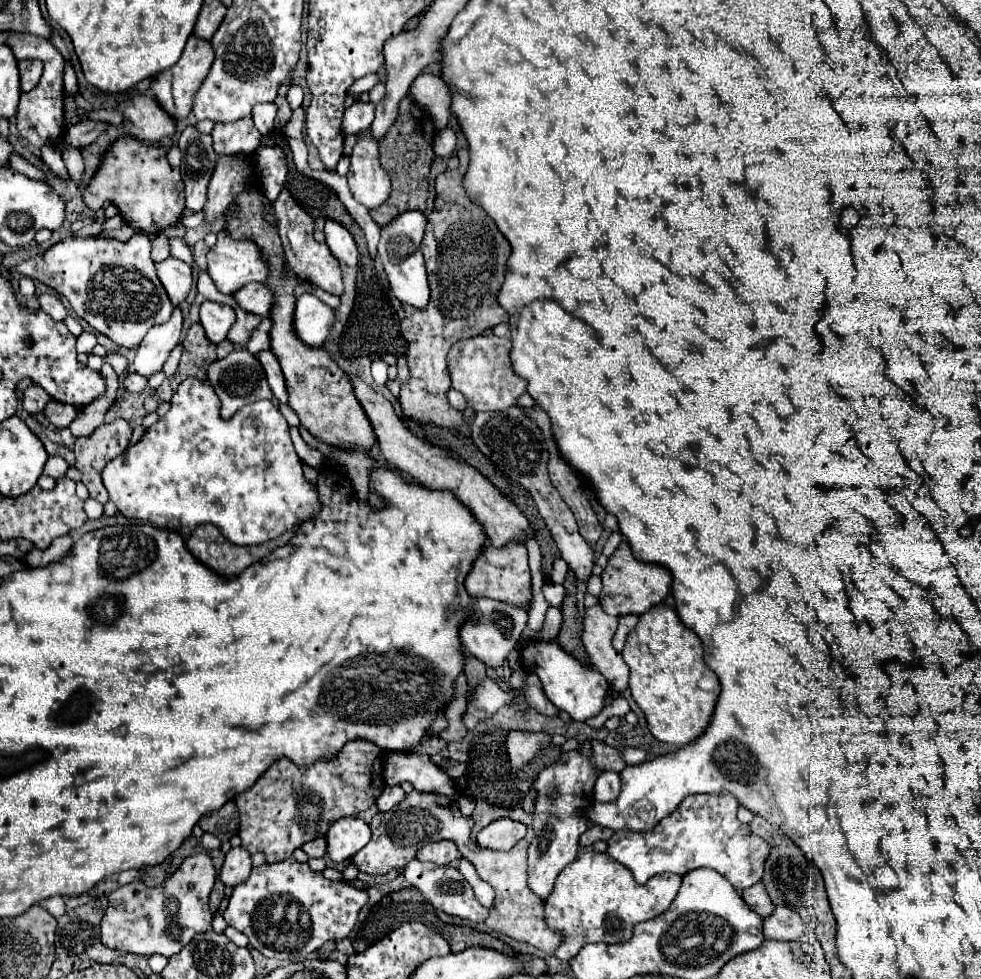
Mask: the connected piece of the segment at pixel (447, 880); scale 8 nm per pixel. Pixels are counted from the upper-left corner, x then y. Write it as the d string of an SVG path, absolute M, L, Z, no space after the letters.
M411 860L405 870L403 870L403 876L405 880L417 888L423 898L435 908L435 910L441 910L449 916L457 916L457 918L463 918L467 922L485 922L487 918L487 910L479 904L479 900L475 898L469 882L461 876L461 872L453 866L439 866L439 864L433 864L433 862L421 862L421 860Z

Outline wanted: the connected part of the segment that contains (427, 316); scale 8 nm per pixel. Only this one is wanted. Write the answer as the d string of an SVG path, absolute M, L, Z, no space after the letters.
M463 148L457 152L459 156L459 168L457 170L445 170L435 178L435 188L437 188L437 198L435 198L435 208L429 214L425 238L423 238L423 256L427 264L427 276L431 284L431 300L425 310L417 310L411 306L405 308L405 318L401 320L401 332L405 340L411 338L411 352L407 354L407 364L411 368L411 380L401 386L401 408L403 414L413 418L415 422L423 424L433 424L437 428L459 428L465 424L465 416L461 410L455 410L449 400L447 392L451 390L451 374L447 370L447 354L453 348L453 344L473 338L483 334L485 330L491 330L493 326L507 322L509 314L499 306L497 294L505 282L507 274L507 260L511 256L511 244L503 234L497 230L497 224L481 206L477 206L465 192L463 188L463 174L467 172L469 166L469 150Z

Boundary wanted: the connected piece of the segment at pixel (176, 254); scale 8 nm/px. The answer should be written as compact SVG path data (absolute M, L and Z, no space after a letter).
M171 238L169 242L171 242L171 256L173 258L179 258L179 260L187 262L191 268L197 268L199 270L199 266L195 264L195 258L193 258L189 246L183 242L183 238Z

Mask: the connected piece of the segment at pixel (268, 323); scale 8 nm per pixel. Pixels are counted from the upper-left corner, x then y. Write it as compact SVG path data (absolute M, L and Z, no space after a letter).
M263 318L259 328L251 334L251 340L247 344L247 350L253 352L253 354L259 354L261 350L271 350L271 326L273 326L273 320L271 318Z

